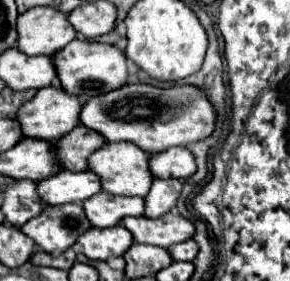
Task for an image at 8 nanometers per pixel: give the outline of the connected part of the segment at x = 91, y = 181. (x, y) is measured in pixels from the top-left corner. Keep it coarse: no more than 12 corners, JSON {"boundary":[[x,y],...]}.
{"boundary":[[59,170],[37,184],[45,204],[81,202],[101,192],[99,178]]}

